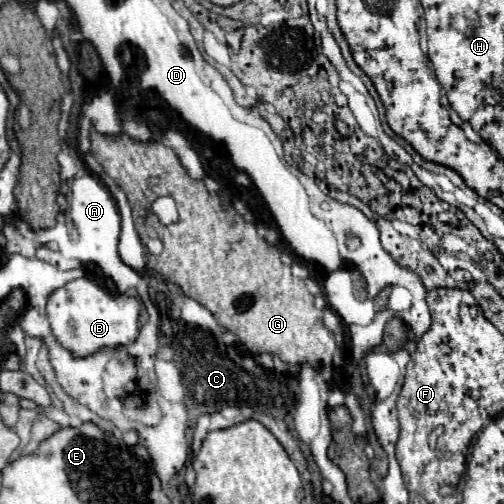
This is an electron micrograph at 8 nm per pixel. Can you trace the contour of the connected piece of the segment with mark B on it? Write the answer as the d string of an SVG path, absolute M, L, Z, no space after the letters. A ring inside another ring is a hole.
M86 277L62 285L50 295L46 303L46 315L58 345L82 359L96 355L100 349L114 349L134 343L138 337L138 313L140 301L136 297L114 297Z

